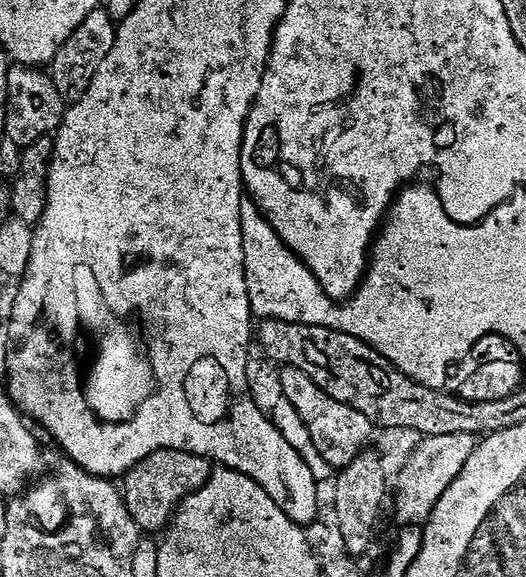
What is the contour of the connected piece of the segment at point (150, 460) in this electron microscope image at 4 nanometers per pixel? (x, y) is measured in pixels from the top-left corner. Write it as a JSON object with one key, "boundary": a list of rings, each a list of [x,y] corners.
{"boundary":[[[160,448],[151,452],[145,460],[139,460],[123,477],[124,504],[136,519],[141,533],[159,533],[168,526],[180,500],[203,484],[209,475],[210,464],[204,457],[193,456],[191,452],[175,452],[173,448]]]}

